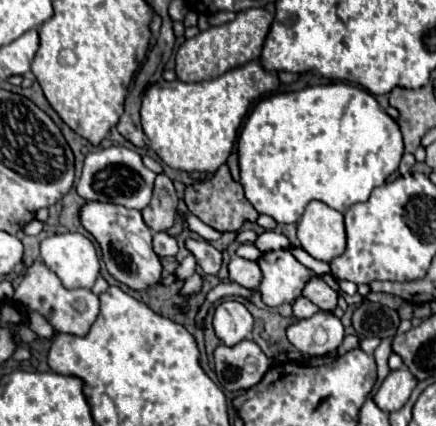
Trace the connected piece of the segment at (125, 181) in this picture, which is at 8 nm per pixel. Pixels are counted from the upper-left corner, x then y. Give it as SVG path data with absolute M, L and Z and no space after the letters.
M111 146L97 152L87 154L81 178L77 182L77 192L85 200L99 200L99 202L113 202L125 208L143 210L151 202L155 172L151 172L135 150L125 146Z

